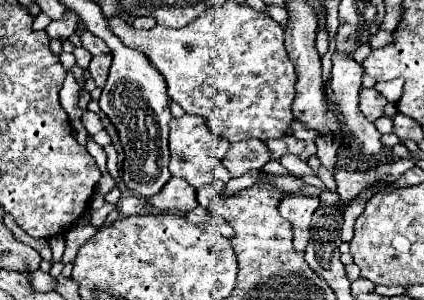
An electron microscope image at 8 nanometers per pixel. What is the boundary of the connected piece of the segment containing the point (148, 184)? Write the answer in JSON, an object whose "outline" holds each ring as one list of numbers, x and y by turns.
{"outline":[[93,24,93,34,101,36,105,44,113,52,113,64,107,78,107,84,101,92,99,106,101,112,111,120,111,124,117,128,125,160,123,160,123,182,125,186,135,192,141,198,155,196,161,192,161,188,169,182,169,148,167,148,167,134,169,134,169,122,171,122,171,110,169,110,169,98,165,80,157,70,151,68,149,60,133,50,121,44,107,26]]}

